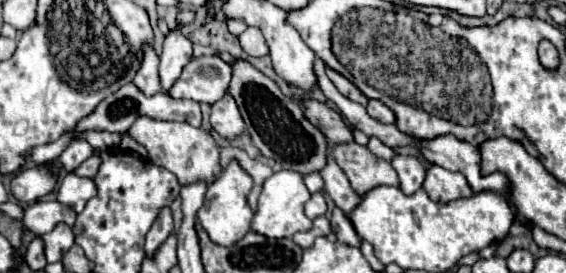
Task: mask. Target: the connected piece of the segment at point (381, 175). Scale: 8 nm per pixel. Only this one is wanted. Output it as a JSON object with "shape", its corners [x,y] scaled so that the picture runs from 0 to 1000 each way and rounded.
{"shape":[[[629,520],[594,527],[587,535],[587,579],[608,623],[622,689],[636,718],[664,681],[703,681],[696,615],[682,586],[664,579],[647,535],[636,535]]]}

